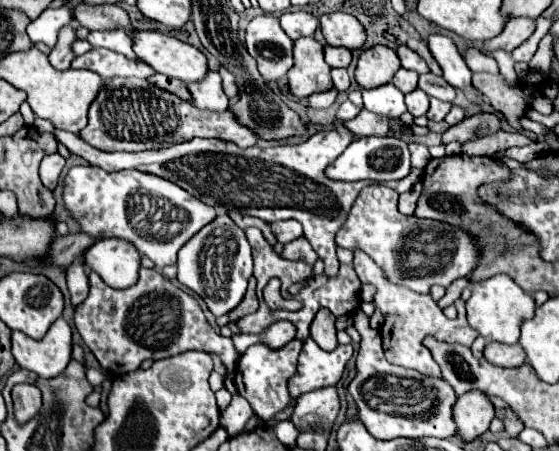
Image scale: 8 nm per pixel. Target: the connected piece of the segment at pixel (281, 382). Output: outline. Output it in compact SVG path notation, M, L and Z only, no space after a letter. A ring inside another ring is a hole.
M293 339L281 349L271 349L269 345L255 344L251 345L239 359L237 373L235 373L235 387L241 397L245 397L255 411L255 415L261 421L269 421L277 413L285 411L291 403L291 395L287 389L287 383L291 375L297 373L297 357L301 353L303 343L299 339ZM283 353L287 353L287 359L283 359Z

